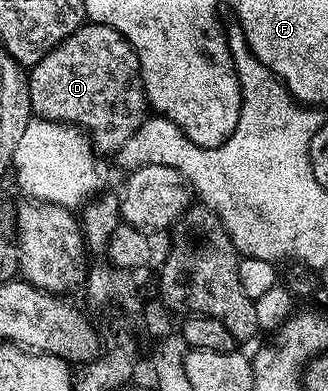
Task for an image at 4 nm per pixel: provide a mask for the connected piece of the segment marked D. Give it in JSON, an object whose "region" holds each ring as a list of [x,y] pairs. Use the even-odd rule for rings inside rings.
{"region":[[[84,24],[82,27],[79,28],[76,32],[72,32],[72,36],[68,36],[62,43],[60,43],[56,49],[52,52],[48,52],[48,56],[44,56],[44,60],[40,60],[35,64],[35,66],[29,67],[28,70],[28,77],[29,77],[29,85],[30,85],[30,98],[31,98],[31,108],[33,113],[37,115],[39,118],[46,119],[48,121],[60,122],[60,123],[67,123],[73,127],[81,128],[89,135],[89,139],[97,153],[102,156],[108,156],[104,154],[113,155],[119,148],[124,144],[124,140],[128,140],[128,136],[132,136],[133,134],[139,133],[143,129],[142,121],[145,120],[146,114],[148,115],[148,103],[146,101],[146,93],[144,92],[144,84],[142,83],[142,73],[140,72],[140,64],[138,63],[138,57],[136,56],[136,52],[131,48],[130,41],[126,39],[120,32],[116,32],[112,28],[108,28],[107,26],[100,26],[97,24]]]}

